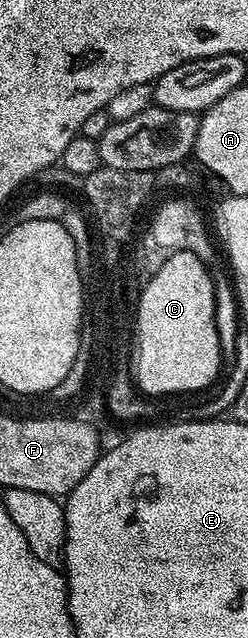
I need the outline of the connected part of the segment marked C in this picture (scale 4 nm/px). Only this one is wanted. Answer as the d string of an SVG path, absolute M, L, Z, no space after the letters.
M188 251L171 253L163 261L166 262L154 274L149 274L139 295L138 349L132 365L137 388L151 398L161 393L209 390L210 384L219 380L218 368L222 365L222 345L214 322L214 281L206 270L207 262Z

